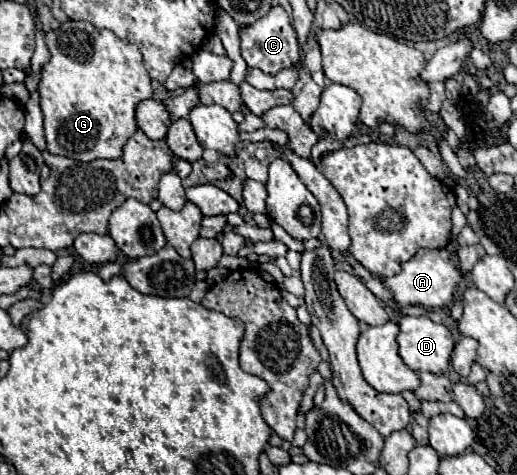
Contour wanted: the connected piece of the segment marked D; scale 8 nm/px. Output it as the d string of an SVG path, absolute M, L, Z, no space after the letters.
M404 316L400 322L400 356L414 372L444 374L454 350L452 332L426 316Z

